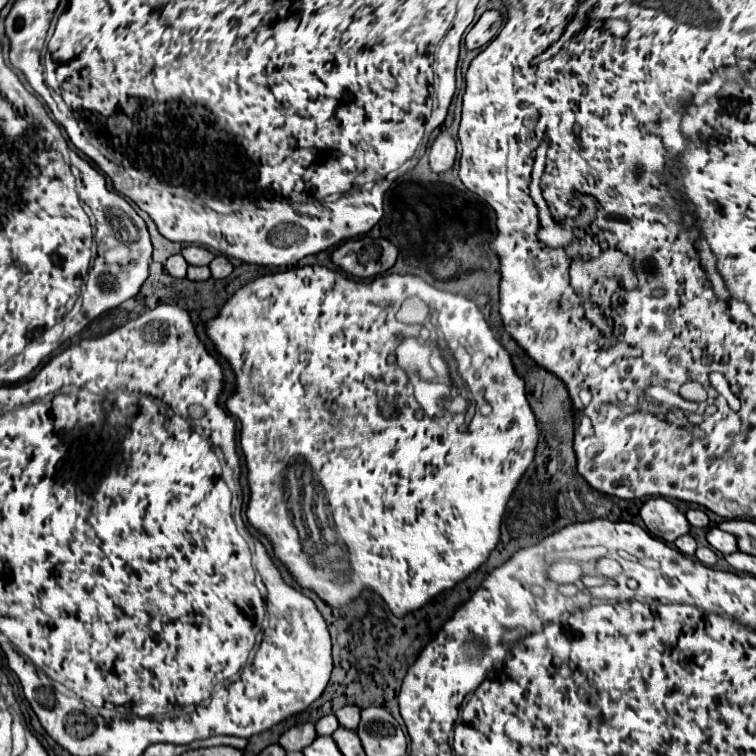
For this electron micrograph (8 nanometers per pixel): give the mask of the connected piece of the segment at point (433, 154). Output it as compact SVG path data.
M444 130L430 148L430 168L440 174L442 170L450 170L454 162L456 162L456 140L448 130Z

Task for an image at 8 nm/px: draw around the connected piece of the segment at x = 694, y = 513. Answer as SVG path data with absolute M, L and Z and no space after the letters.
M688 510L686 518L696 528L708 528L710 526L710 518L708 518L708 514L704 510Z

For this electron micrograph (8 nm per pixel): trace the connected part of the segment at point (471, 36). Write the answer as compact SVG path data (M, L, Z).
M486 10L480 20L474 24L474 28L466 36L466 48L476 50L486 46L500 30L502 30L504 14L500 10Z

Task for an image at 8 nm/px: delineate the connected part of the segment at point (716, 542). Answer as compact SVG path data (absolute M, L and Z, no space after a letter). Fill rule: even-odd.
M710 528L708 534L706 534L706 538L708 538L710 546L712 546L714 550L722 552L724 556L728 556L728 554L732 554L732 552L738 550L738 548L736 548L736 538L734 538L732 534L720 530L720 528Z

